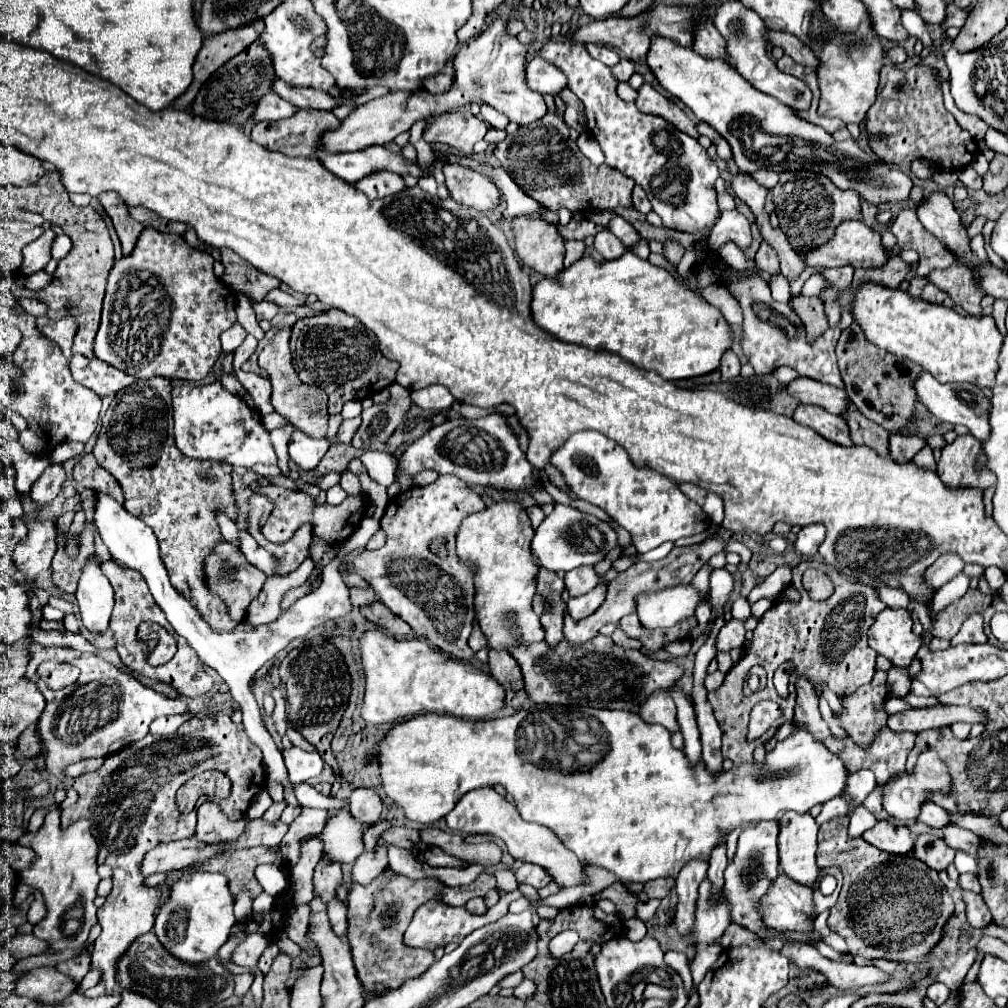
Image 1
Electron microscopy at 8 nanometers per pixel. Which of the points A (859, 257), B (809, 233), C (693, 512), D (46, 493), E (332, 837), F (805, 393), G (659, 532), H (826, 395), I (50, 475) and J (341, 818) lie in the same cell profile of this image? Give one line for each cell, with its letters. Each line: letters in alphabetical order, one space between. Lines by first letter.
A
B
C G
D I
E J
F H

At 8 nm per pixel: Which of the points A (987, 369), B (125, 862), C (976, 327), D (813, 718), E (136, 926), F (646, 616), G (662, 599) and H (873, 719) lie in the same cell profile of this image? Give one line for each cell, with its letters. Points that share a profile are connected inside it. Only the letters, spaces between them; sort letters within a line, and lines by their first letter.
A C
B E
D
F G
H

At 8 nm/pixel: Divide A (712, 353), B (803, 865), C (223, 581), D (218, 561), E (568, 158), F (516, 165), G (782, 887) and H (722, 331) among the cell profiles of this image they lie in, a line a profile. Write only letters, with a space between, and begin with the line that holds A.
A H
B
C D
E F
G

